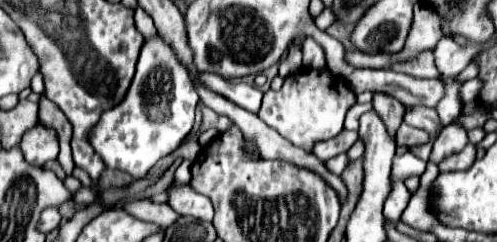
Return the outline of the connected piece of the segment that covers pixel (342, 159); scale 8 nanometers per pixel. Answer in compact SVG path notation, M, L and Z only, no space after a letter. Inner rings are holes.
M343 153L343 155L337 155L337 157L329 159L329 161L325 163L325 167L327 167L333 175L339 175L339 173L347 167L347 155Z

